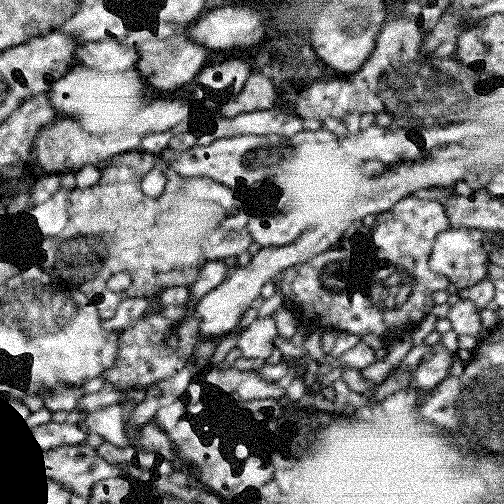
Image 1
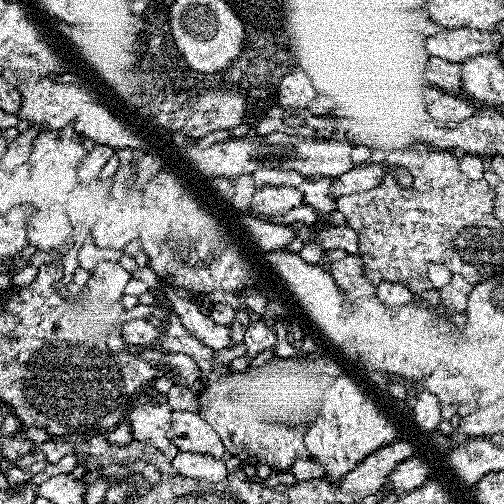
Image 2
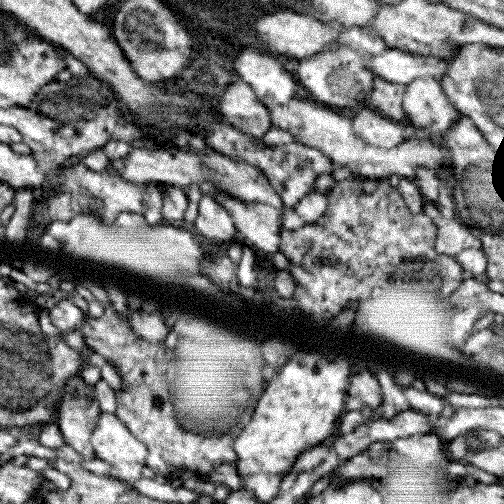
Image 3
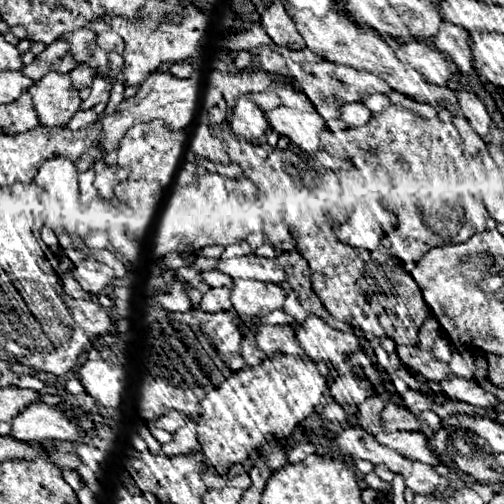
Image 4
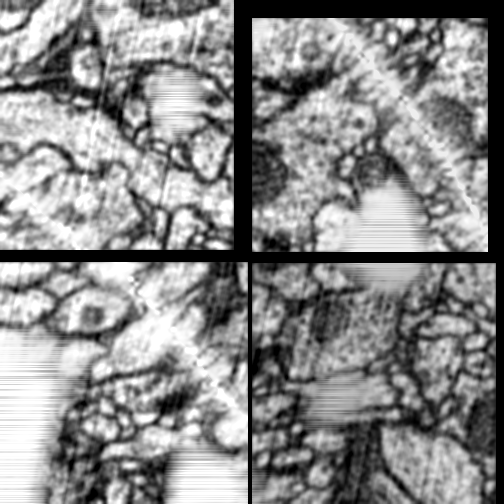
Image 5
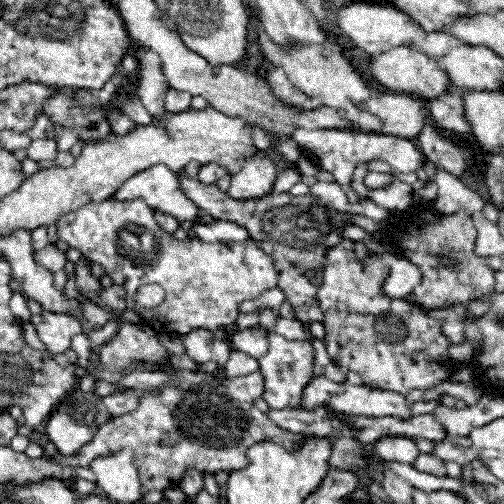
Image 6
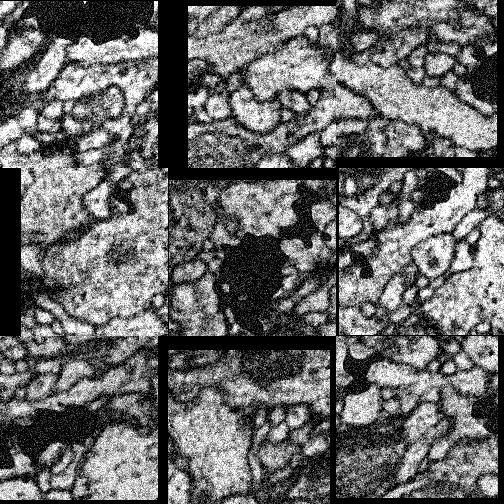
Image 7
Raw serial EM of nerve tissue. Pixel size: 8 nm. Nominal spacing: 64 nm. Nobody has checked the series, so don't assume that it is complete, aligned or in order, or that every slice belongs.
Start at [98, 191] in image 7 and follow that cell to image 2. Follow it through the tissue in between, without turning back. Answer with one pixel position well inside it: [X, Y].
[393, 295]

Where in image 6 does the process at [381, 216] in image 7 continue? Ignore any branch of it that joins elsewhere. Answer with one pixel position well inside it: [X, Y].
[115, 296]

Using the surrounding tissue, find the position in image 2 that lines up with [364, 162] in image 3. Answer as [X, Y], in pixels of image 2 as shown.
[428, 134]

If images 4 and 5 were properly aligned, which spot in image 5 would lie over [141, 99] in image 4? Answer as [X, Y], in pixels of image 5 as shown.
[116, 136]

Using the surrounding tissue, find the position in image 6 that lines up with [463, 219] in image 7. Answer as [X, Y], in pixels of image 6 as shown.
[28, 295]

